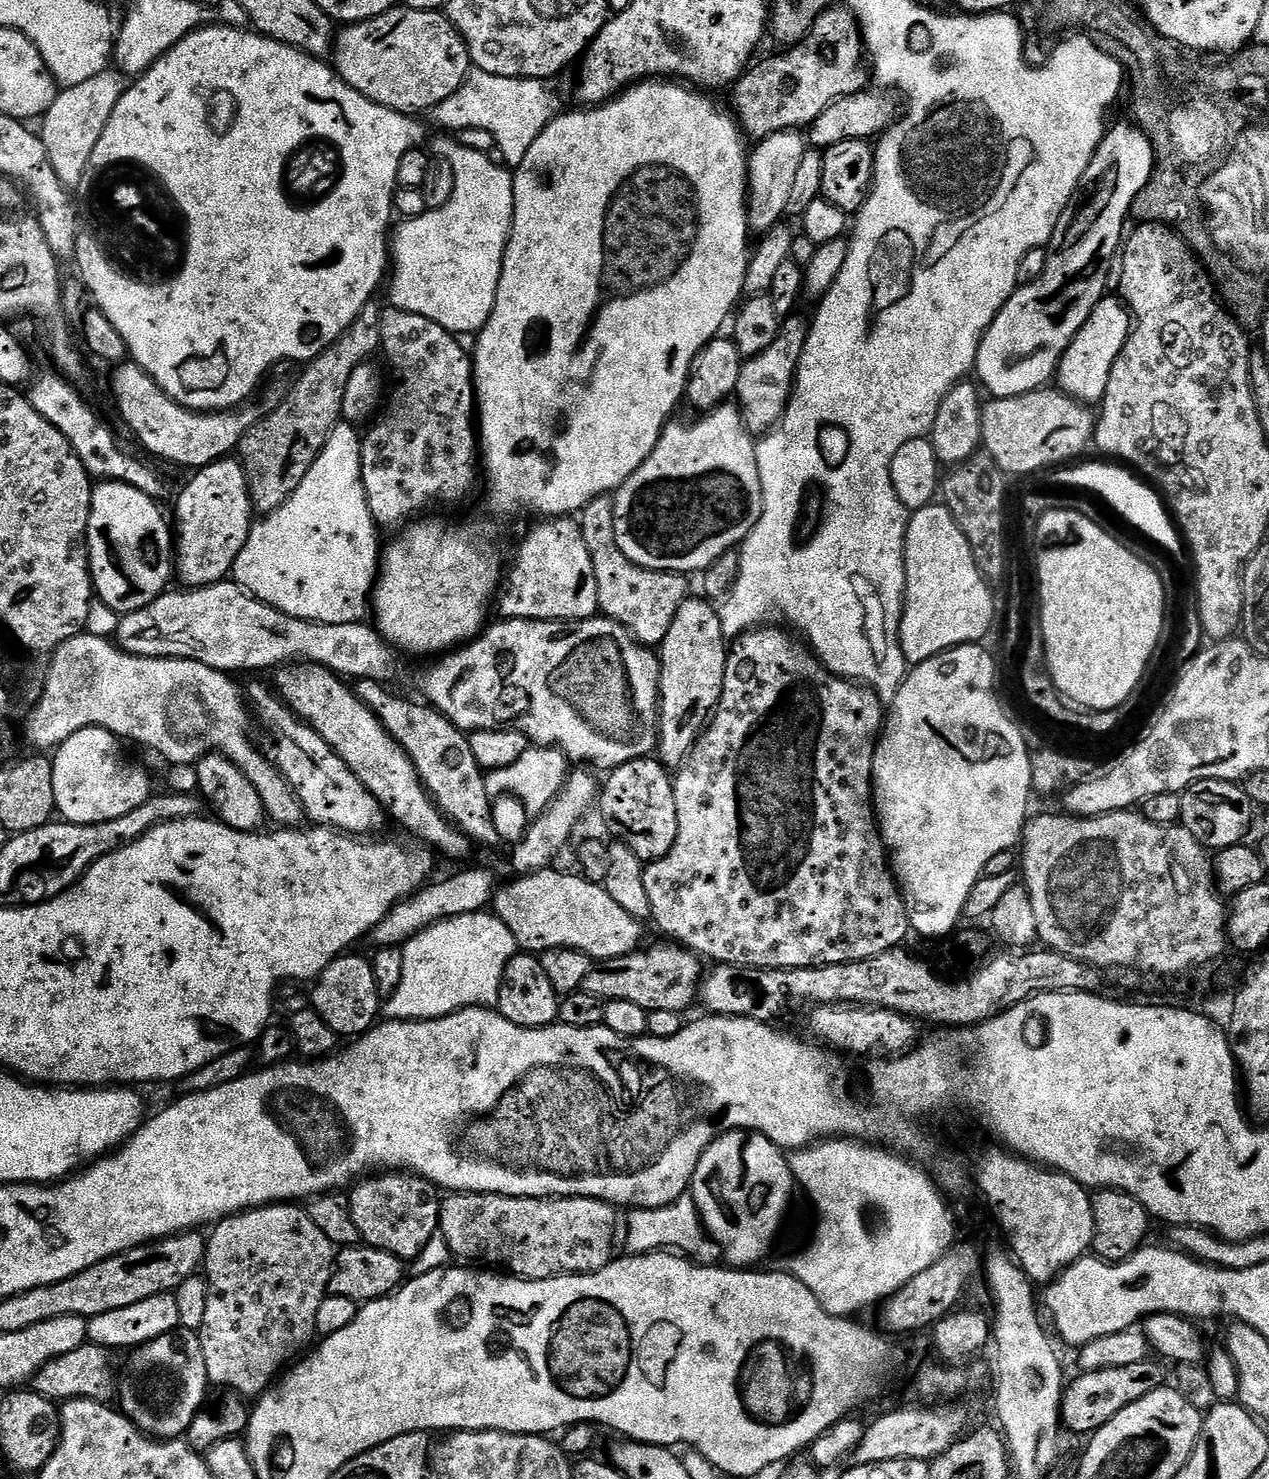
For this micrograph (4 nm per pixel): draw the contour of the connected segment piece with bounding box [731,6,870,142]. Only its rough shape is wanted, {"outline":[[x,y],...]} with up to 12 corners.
{"outline":[[827,8],[731,89],[752,142],[870,84],[860,22]]}

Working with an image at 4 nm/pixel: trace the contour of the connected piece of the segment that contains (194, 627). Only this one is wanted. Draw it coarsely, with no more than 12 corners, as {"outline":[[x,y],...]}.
{"outline":[[235,582],[123,613],[131,656],[229,674],[289,662],[388,686],[371,623],[282,614]]}

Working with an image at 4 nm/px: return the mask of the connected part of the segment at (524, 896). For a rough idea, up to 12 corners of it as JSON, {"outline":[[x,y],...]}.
{"outline":[[555,867],[497,887],[525,953],[593,961],[641,947],[645,925],[603,884]]}

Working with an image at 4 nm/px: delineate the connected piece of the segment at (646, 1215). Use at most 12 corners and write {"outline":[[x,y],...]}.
{"outline":[[691,1195],[626,1216],[629,1253],[721,1255]]}

